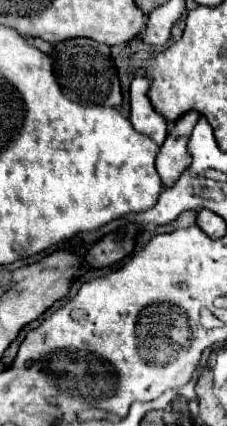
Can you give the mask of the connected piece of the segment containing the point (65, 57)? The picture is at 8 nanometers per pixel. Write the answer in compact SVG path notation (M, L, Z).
M73 38L55 44L49 54L55 70L55 78L67 98L79 104L99 104L99 106L119 106L121 104L121 86L115 74L111 60L111 50L105 44L87 38Z

